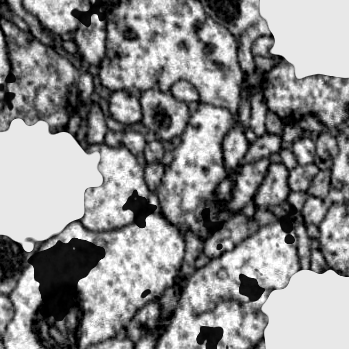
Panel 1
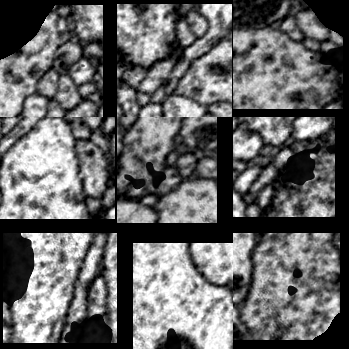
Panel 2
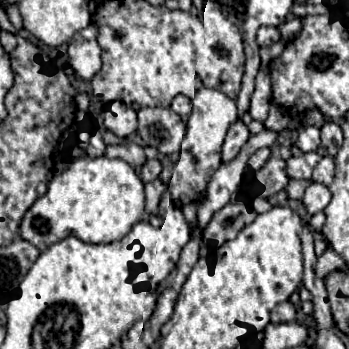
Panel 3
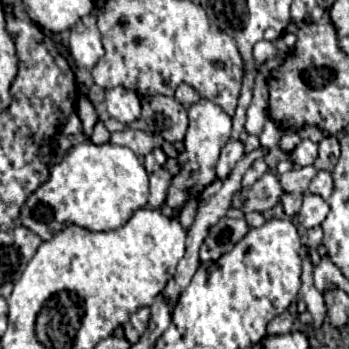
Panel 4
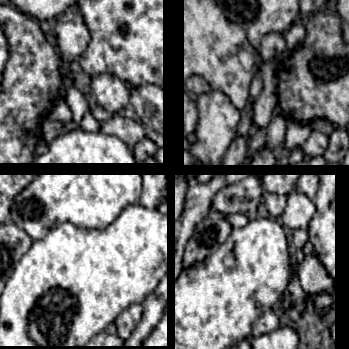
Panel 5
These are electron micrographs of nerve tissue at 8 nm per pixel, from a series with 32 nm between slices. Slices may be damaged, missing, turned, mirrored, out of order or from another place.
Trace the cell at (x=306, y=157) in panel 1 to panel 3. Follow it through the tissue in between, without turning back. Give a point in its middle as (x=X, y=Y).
(x=309, y=137)

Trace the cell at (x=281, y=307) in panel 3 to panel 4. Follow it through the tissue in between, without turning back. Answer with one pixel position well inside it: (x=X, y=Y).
(x=284, y=324)

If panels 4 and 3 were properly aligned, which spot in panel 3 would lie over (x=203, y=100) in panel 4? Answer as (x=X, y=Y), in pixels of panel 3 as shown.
(x=206, y=87)

